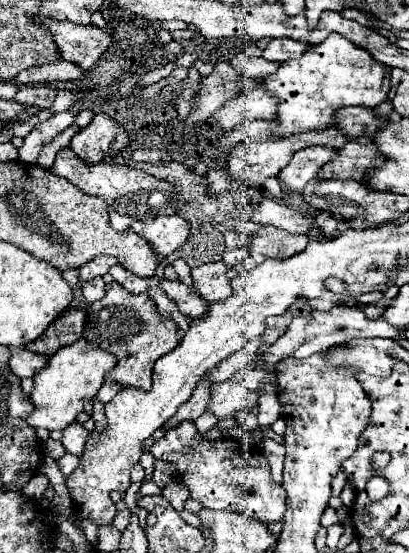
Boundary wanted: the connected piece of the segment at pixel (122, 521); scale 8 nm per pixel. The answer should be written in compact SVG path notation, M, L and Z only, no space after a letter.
M119 493L113 501L115 501L115 507L117 507L117 515L115 515L115 519L113 519L113 525L115 525L119 531L125 531L127 525L129 525L129 509L125 507L123 493Z

